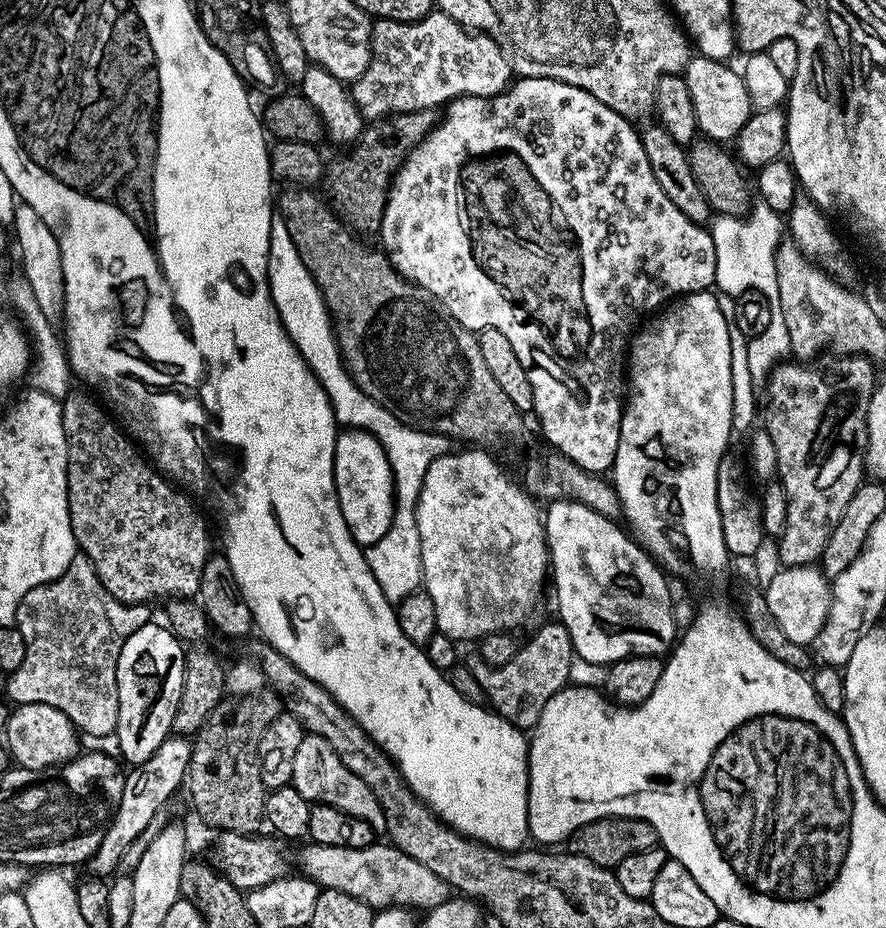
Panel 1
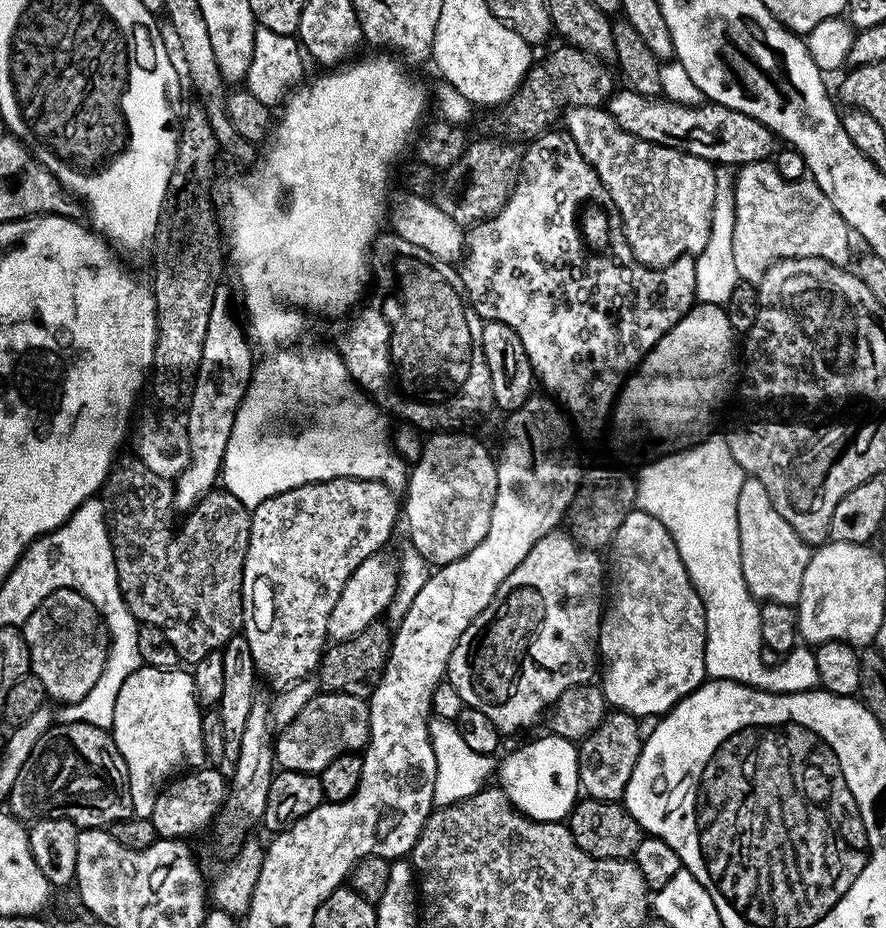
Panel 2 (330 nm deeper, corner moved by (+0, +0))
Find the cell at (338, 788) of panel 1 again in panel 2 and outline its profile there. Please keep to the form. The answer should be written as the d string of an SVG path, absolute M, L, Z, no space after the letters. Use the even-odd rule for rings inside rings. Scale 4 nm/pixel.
M321 691L306 707L294 718L294 722L283 725L275 737L276 763L285 772L314 772L319 773L347 752L359 753L367 745L370 734L370 710L367 699L363 696L351 696L350 694L338 694L337 692Z

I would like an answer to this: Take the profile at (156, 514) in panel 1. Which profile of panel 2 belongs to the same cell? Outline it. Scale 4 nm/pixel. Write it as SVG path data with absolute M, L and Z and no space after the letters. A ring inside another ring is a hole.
M117 459L104 479L104 521L112 543L118 586L130 614L134 614L141 625L149 624L162 630L162 634L170 638L170 646L174 646L181 661L189 660L189 665L194 666L206 658L206 654L221 651L224 643L244 627L242 582L252 514L242 502L238 502L238 498L234 498L234 494L213 490L183 517L184 525L172 536L173 491L173 481L154 474L154 470L147 468L142 461Z

